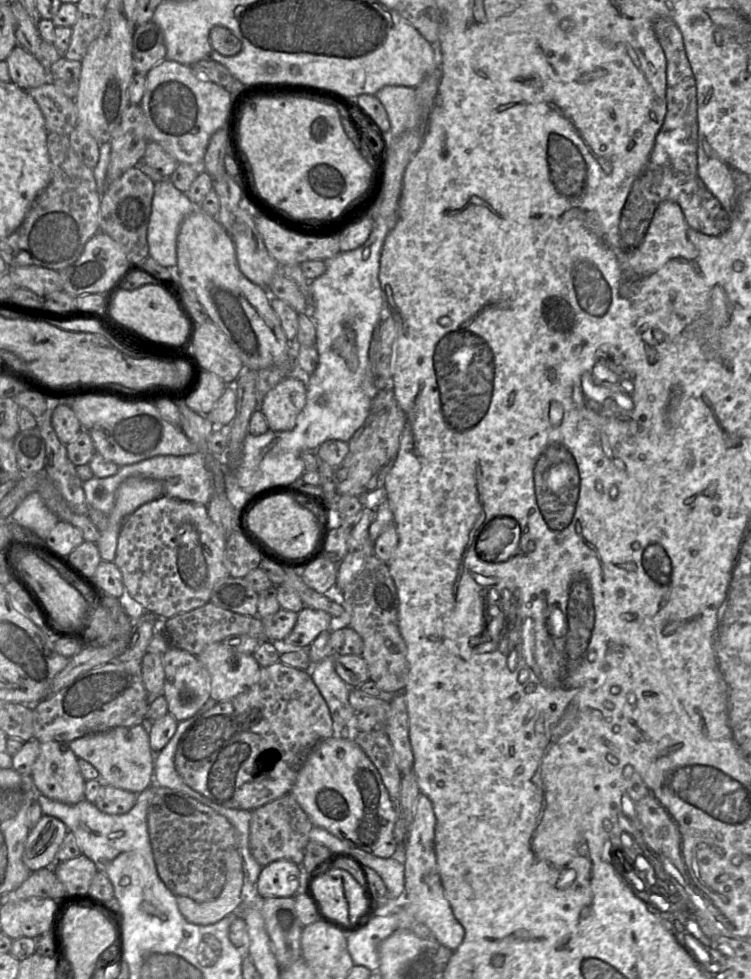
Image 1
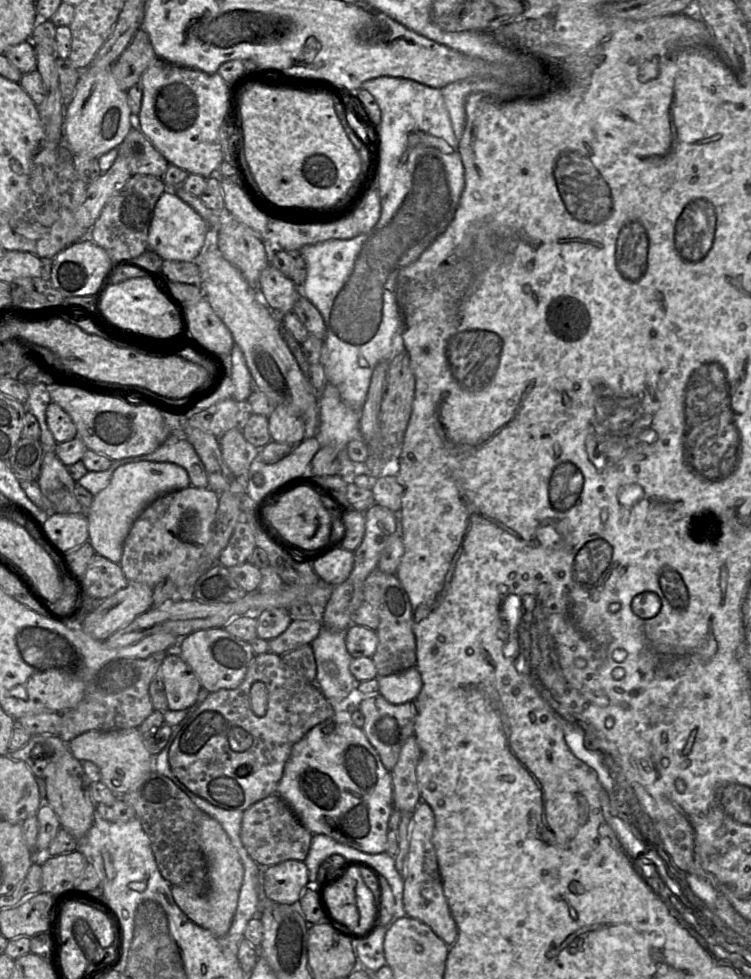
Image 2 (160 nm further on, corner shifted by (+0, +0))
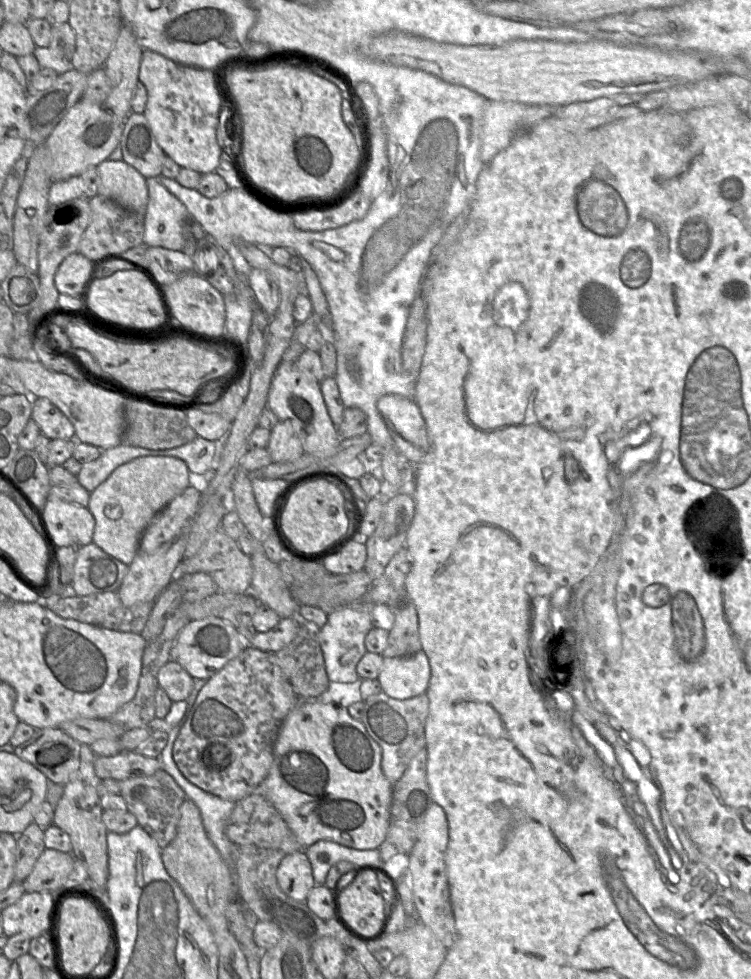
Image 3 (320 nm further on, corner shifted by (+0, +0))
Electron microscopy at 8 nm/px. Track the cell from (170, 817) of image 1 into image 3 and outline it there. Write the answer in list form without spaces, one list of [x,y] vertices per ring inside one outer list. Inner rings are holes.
[[[163,769],[151,776],[129,778],[119,781],[120,795],[126,802],[127,810],[163,850],[177,835],[180,806],[187,799],[184,791],[174,778]]]

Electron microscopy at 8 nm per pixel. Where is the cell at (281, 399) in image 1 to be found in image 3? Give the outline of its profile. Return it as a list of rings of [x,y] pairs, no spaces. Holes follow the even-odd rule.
[[[279,420],[271,430],[267,449],[273,462],[292,461],[305,453],[291,423],[284,420]]]

